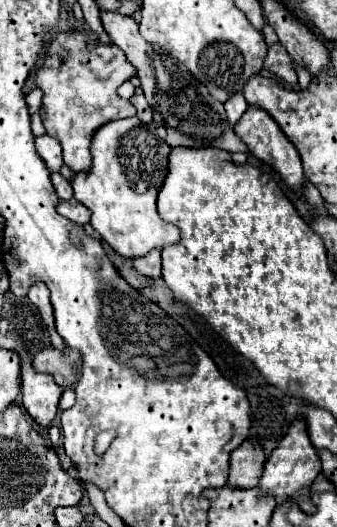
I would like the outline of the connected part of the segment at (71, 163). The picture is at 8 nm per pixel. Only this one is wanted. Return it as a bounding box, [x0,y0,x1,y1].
[35,29,135,173]

